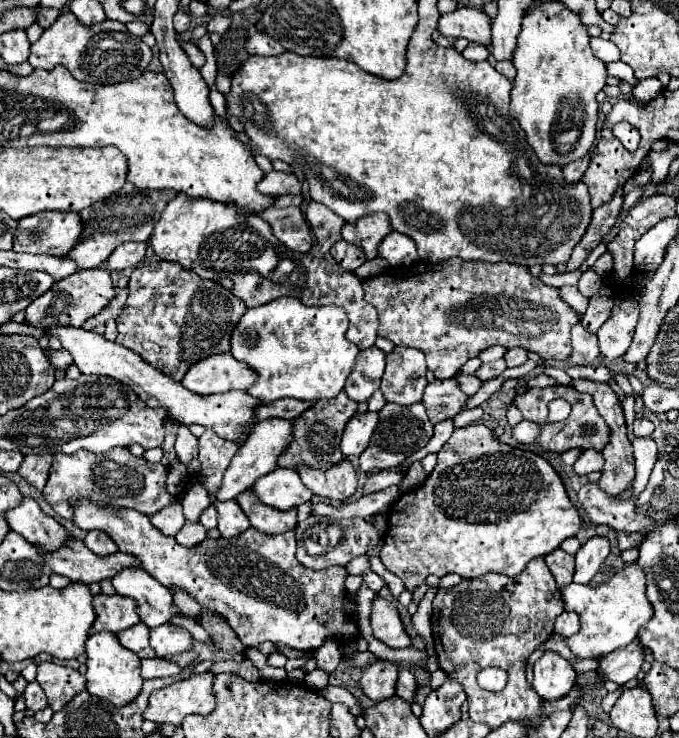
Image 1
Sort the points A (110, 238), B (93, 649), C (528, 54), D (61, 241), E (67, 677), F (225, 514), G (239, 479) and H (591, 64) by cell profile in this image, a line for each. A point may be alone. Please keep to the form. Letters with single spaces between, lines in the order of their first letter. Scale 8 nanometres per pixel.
A
B
C H
D
E
F
G

